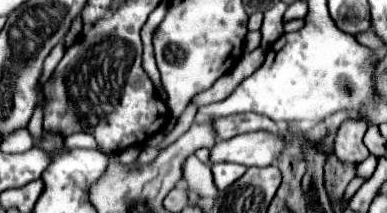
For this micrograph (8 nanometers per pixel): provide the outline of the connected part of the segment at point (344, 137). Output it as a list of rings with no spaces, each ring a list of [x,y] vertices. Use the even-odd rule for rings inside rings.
[[[346,119],[338,131],[336,131],[336,141],[334,141],[334,155],[342,163],[362,163],[364,159],[370,157],[370,151],[362,143],[366,125],[360,119]]]

